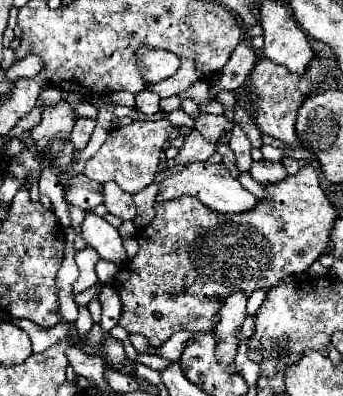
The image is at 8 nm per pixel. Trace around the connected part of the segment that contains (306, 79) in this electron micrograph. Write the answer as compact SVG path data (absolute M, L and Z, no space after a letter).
M312 59L308 71L298 77L298 75L292 75L286 67L278 67L274 65L272 61L258 61L256 69L252 71L250 75L250 93L252 93L252 103L246 107L250 117L254 119L256 127L266 133L266 135L272 135L284 143L288 143L290 149L296 149L300 147L300 141L296 137L296 131L294 131L294 123L296 123L296 111L300 109L304 97L314 89L314 85L320 83L320 77L326 73L324 69L324 59Z

